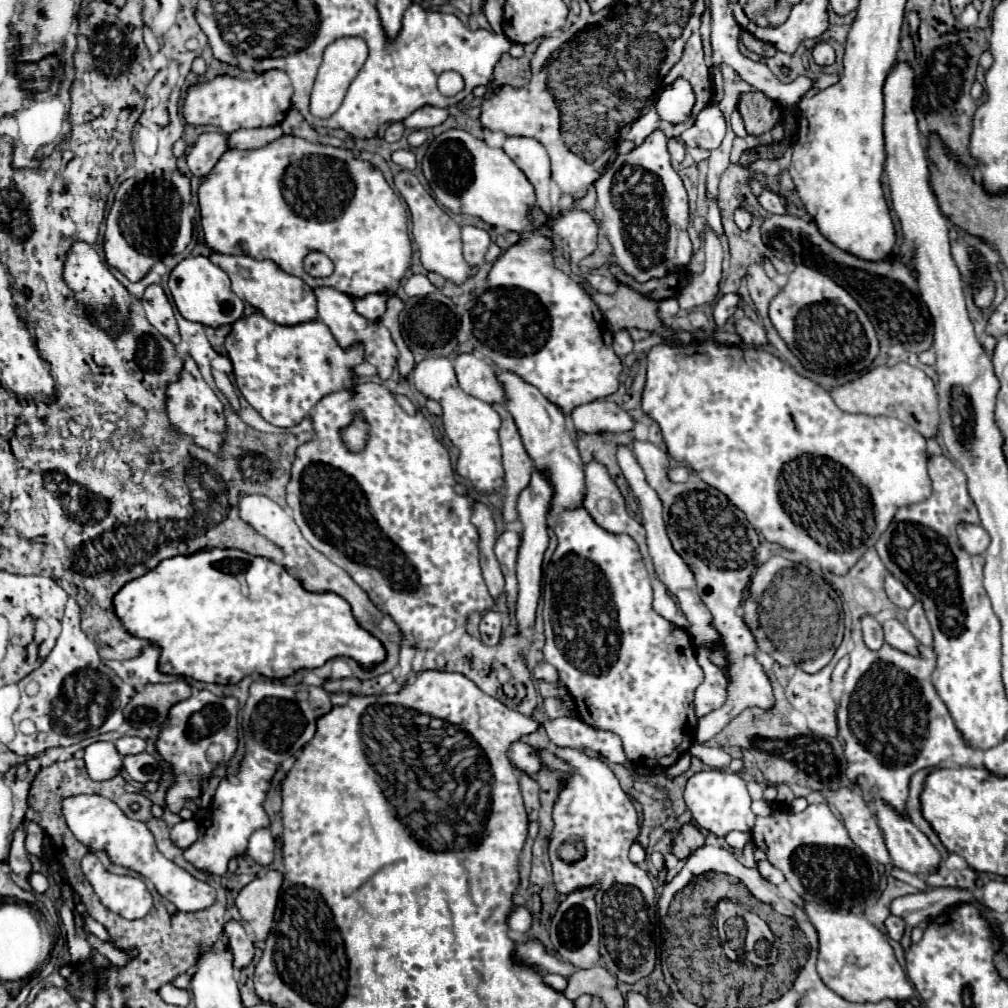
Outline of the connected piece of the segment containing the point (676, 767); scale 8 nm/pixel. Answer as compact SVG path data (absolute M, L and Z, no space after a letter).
M684 753L670 769L666 769L666 775L668 775L668 777L676 777L676 775L684 773L688 767L690 767L690 753Z

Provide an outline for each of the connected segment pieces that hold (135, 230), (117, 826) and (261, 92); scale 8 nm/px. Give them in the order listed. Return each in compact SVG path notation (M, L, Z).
M164 173L162 177L152 177L144 181L126 179L116 191L114 205L106 217L106 233L104 233L104 255L106 263L118 269L130 281L140 281L150 267L164 259L170 253L180 253L192 239L192 219L194 211L190 207L190 181L180 173Z
M76 795L68 797L62 803L62 811L70 831L80 843L84 843L92 851L106 851L114 865L126 867L150 879L156 891L164 899L174 903L180 911L200 911L212 905L212 901L216 899L216 893L212 893L212 887L208 883L192 879L190 873L176 867L176 863L172 863L170 859L166 859L156 849L150 829L142 821L130 819L114 801L100 795Z
M272 69L256 75L254 79L232 79L216 77L214 81L198 83L188 91L188 97L182 107L186 123L192 125L216 125L226 133L232 133L240 127L272 127L286 117L291 109L291 80L280 69Z

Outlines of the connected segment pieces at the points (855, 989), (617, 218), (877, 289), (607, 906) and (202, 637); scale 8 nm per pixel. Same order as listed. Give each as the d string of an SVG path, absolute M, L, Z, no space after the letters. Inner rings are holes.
M806 903L808 917L818 931L820 953L818 953L818 973L834 993L852 1003L878 1003L884 999L906 1001L912 999L914 987L908 981L904 969L894 957L888 937L876 929L868 919L854 913L838 913L816 909Z
M656 129L646 137L646 141L634 147L626 155L618 155L604 171L604 175L594 183L598 193L598 205L602 209L602 225L606 237L612 243L614 259L620 263L624 273L632 275L636 281L648 281L652 277L664 277L670 271L680 271L690 263L692 243L688 239L688 195L682 179L670 163L670 153L666 149L664 131Z
M770 215L760 225L760 235L764 245L772 251L774 257L786 263L802 263L812 269L820 269L828 277L832 277L838 285L842 285L868 313L878 339L886 345L902 345L912 353L922 353L932 345L932 317L920 301L920 291L916 279L908 273L902 261L862 261L836 245L824 239L814 221L804 221L794 215Z
M554 747L552 749L560 759L568 761L574 769L572 779L560 791L560 797L554 805L554 837L550 841L550 861L554 869L554 885L560 893L570 893L578 887L588 887L592 883L602 883L596 893L598 913L602 919L602 943L606 949L606 969L628 985L638 983L640 979L652 975L656 963L656 949L652 941L654 929L654 887L644 869L638 869L628 857L632 843L638 837L638 813L622 791L618 779L608 769L606 763L584 755L580 749ZM566 841L578 841L578 847L584 849L584 857L576 865L566 865L558 855L558 849Z
M204 549L204 551L192 553L192 555L176 555L176 557L170 557L170 559L164 559L164 561L160 561L160 565L156 569L144 573L142 577L136 577L136 579L128 581L114 595L114 611L116 611L118 619L122 621L124 629L130 635L134 635L138 639L146 639L146 641L150 641L150 643L154 643L162 649L160 651L160 663L158 663L160 673L190 677L190 679L204 681L204 683L238 683L240 679L244 679L250 673L258 673L258 675L264 675L264 677L270 677L270 679L284 679L284 677L290 677L294 671L298 671L302 667L310 667L310 669L320 667L332 657L352 657L362 667L376 665L376 663L384 661L384 657L386 657L386 651L384 651L382 643L374 635L370 635L368 631L358 627L346 599L342 599L336 593L324 593L324 595L310 593L310 591L302 589L302 585L282 565L276 565L276 563L264 559L264 557L248 555L248 553L238 551L238 549Z

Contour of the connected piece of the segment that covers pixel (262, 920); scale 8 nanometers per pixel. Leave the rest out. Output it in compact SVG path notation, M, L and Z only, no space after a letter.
M266 871L264 877L256 877L236 897L236 907L258 941L264 941L274 921L274 909L282 885L280 871Z

